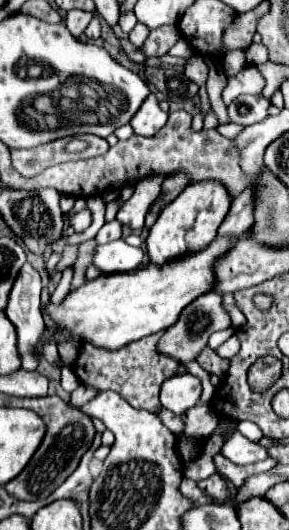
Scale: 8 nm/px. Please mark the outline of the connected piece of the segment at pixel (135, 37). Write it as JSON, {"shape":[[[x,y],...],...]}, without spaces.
{"shape":[[[138,22],[138,24],[134,26],[134,30],[128,34],[128,40],[130,40],[134,46],[142,46],[142,44],[144,44],[144,40],[148,38],[148,32],[150,32],[150,30],[148,30],[148,28],[144,28],[144,24],[140,24],[140,22]]]}

